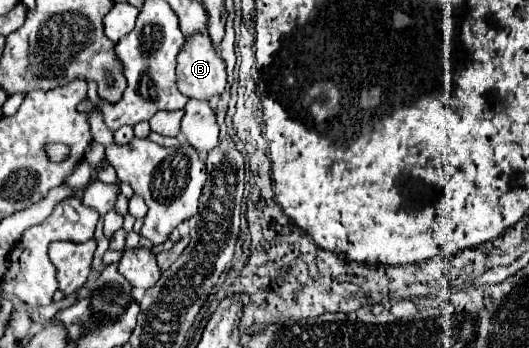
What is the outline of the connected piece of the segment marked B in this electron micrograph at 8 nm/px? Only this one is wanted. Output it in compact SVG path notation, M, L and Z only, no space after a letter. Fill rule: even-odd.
M208 32L188 36L178 56L178 88L198 100L220 96L226 88L226 62L214 48Z

